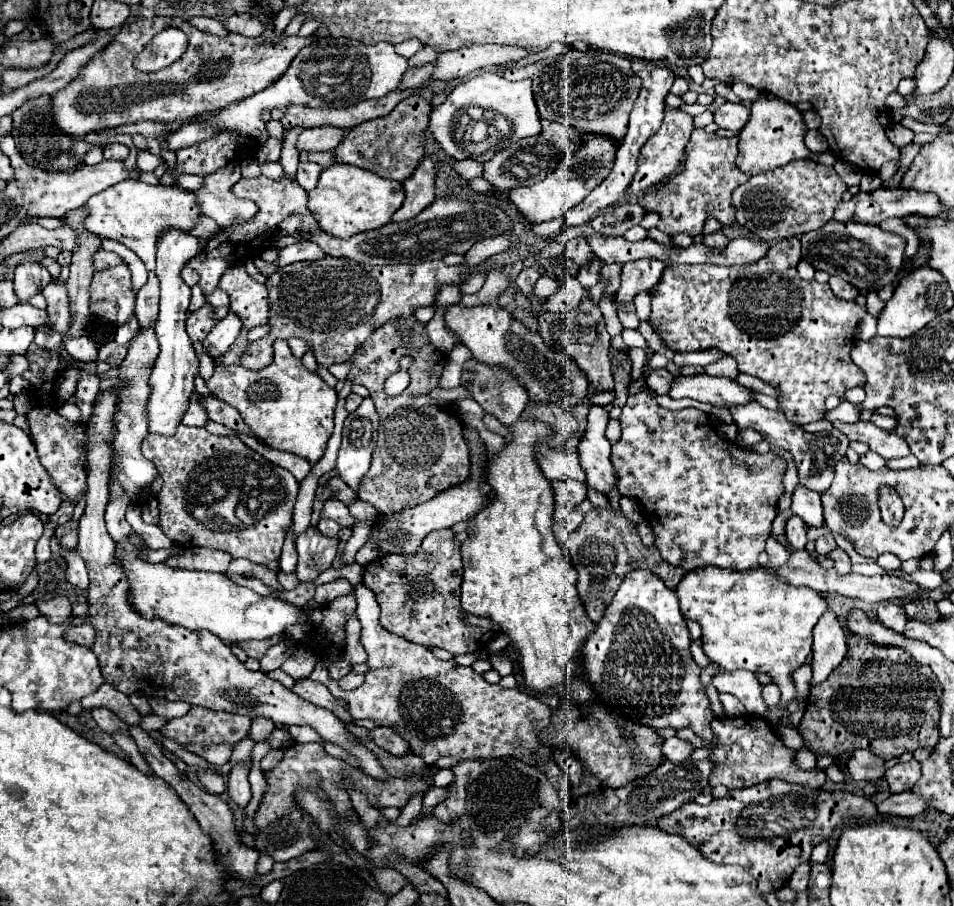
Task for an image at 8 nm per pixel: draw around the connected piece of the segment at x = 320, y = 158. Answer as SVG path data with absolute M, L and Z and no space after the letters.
M332 150L330 152L302 152L300 154L302 162L316 162L320 164L324 170L330 168L332 164L336 164L336 160L332 160Z

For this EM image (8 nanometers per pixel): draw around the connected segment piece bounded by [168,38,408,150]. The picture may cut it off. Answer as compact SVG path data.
M322 38L308 46L304 46L298 56L292 60L292 66L280 76L280 80L266 90L234 102L220 110L220 114L208 122L188 122L178 132L168 136L170 150L180 150L186 146L192 146L200 140L212 138L218 128L240 132L256 138L260 144L264 144L268 138L264 138L264 124L262 124L262 110L274 108L274 106L290 106L290 104L302 104L310 108L348 108L364 100L376 100L386 96L388 92L398 88L398 82L402 74L408 70L408 60L398 56L394 52L394 46L388 42L378 44L362 44L350 38Z

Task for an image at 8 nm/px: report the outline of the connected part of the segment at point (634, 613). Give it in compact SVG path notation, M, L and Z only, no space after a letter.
M632 570L622 580L612 602L606 606L602 620L596 624L596 630L588 634L584 646L580 648L580 666L582 678L588 680L592 690L600 694L600 702L622 708L624 714L632 720L638 720L644 726L660 728L690 728L708 744L716 742L716 736L710 730L714 718L710 700L700 682L700 666L692 660L690 654L690 632L684 622L684 616L678 608L676 592L668 590L664 582L648 570Z

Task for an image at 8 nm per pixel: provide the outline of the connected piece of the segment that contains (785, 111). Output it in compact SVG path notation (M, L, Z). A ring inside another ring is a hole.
M762 94L758 100L754 100L750 120L744 126L744 130L740 132L740 144L738 144L740 154L736 158L736 166L750 174L774 170L774 168L784 166L798 158L812 158L824 166L834 166L834 162L836 162L834 152L814 154L806 148L806 144L804 144L806 132L808 132L808 126L802 118L802 112L794 104L788 104L788 102L784 102L776 96L770 96L770 94Z

